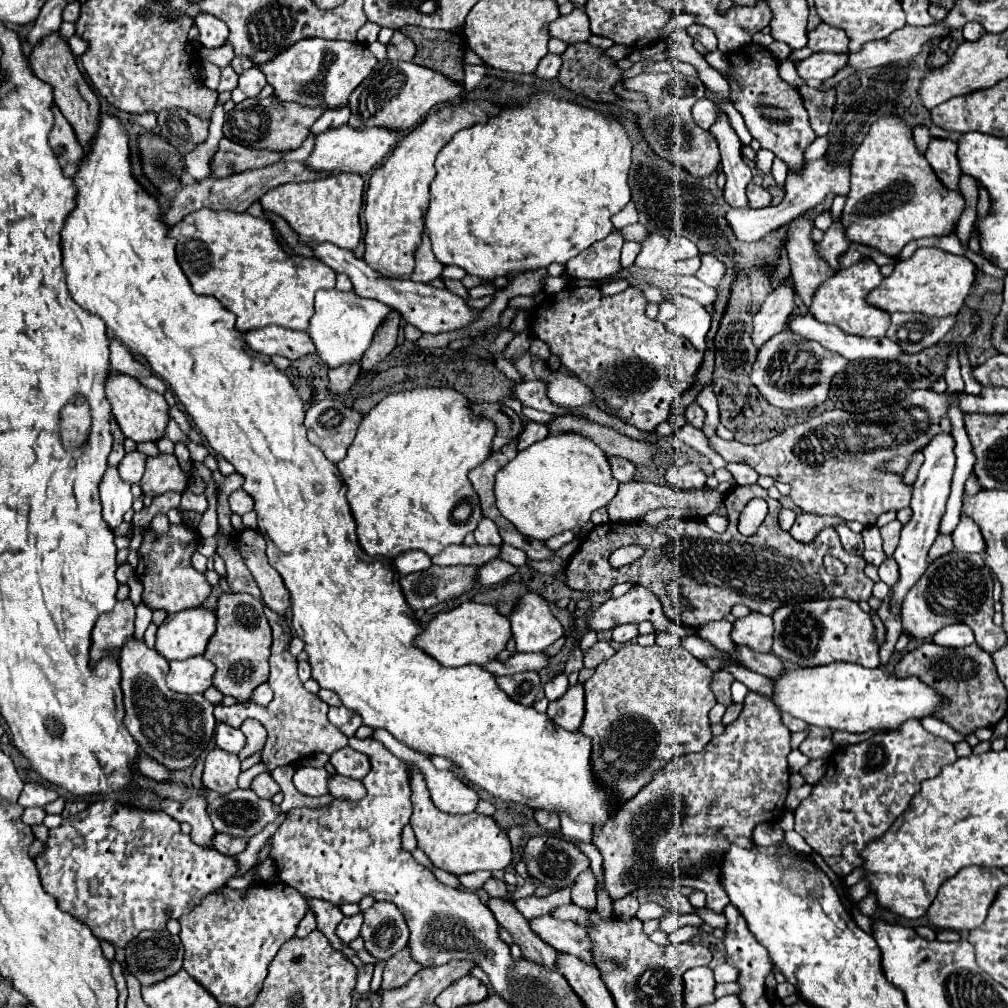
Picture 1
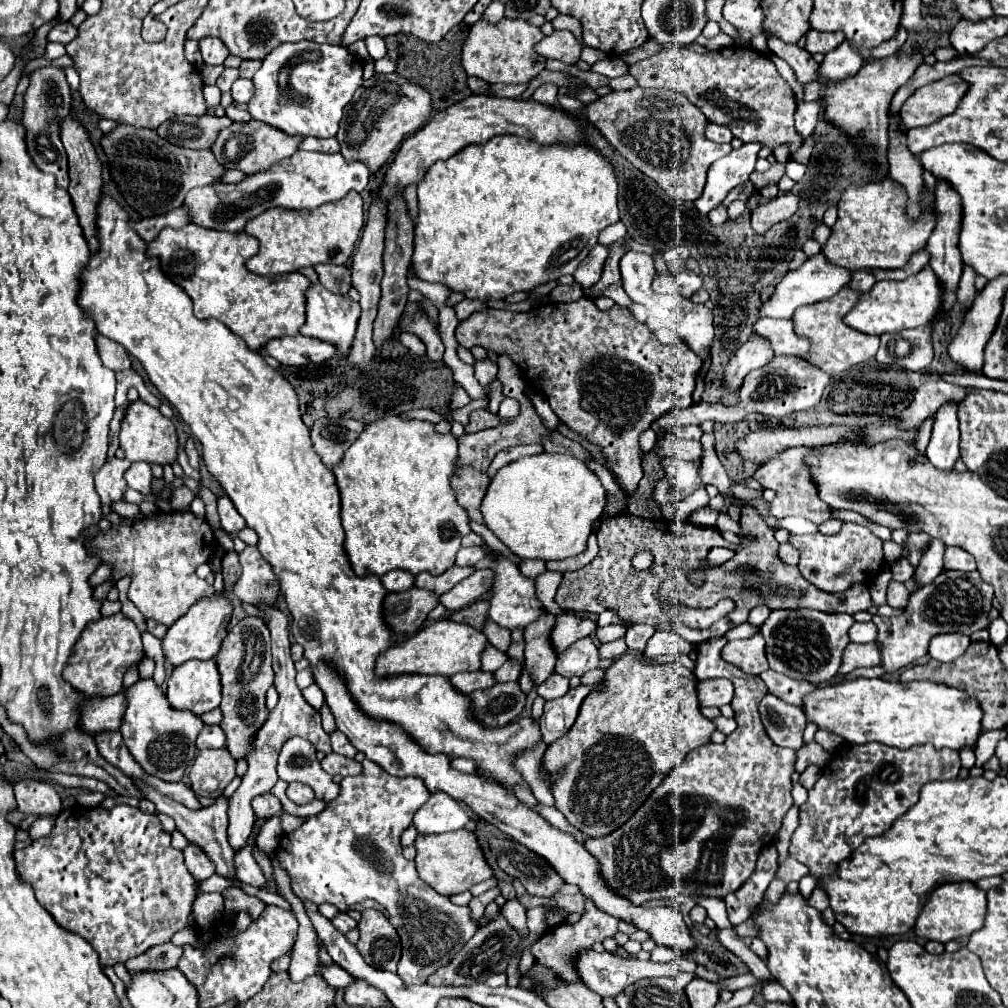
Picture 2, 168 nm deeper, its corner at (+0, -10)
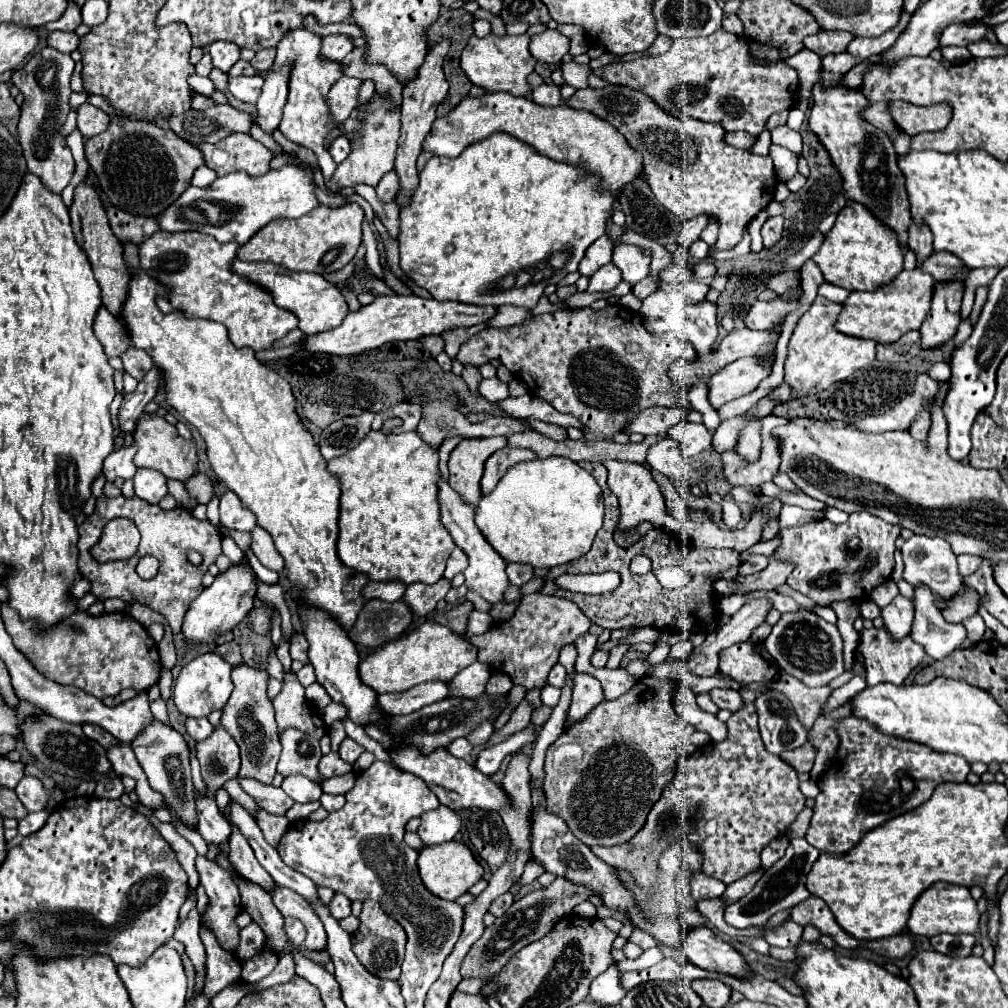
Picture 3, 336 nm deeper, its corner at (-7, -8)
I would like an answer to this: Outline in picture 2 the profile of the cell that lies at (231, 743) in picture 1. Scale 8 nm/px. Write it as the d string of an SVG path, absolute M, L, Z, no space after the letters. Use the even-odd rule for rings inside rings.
M203 726L203 730L197 736L197 748L221 748L225 746L225 734L219 726Z

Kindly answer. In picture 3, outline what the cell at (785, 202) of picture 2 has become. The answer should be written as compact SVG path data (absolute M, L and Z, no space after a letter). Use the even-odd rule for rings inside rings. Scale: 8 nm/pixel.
M772 216L764 222L762 226L762 238L764 238L764 248L774 246L780 236L782 236L782 226L784 226L784 218L782 216Z

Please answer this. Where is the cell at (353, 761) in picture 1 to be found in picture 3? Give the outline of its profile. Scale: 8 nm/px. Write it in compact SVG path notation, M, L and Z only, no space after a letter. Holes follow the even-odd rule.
M330 752L320 760L320 774L324 778L332 778L332 776L338 776L338 774L348 774L352 770L354 770L354 766L340 760L338 752Z

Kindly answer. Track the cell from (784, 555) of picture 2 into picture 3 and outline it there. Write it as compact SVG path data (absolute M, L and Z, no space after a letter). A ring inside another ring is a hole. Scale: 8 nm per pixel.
M770 556L768 560L770 562L762 572L756 572L752 576L736 576L742 582L742 588L738 590L738 594L746 594L752 590L772 590L778 584L786 582L786 578L792 572L792 564L784 560L776 560L774 556Z

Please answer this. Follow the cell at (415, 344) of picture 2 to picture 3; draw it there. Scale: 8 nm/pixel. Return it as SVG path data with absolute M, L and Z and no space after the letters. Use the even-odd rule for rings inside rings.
M424 336L424 338L420 338L420 342L422 342L424 350L428 350L432 356L438 356L444 348L444 340L440 336Z

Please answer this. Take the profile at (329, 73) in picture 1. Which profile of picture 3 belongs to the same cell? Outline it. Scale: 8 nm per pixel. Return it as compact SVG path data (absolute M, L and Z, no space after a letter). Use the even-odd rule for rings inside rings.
M290 30L276 46L276 60L268 72L276 72L276 68L288 66L288 74L290 74L288 76L288 100L286 100L278 130L288 140L292 140L316 154L318 164L322 168L324 182L328 182L336 170L336 162L324 148L324 142L330 132L338 130L338 122L330 114L328 92L344 76L344 72L342 72L342 62L324 60L320 56L320 44L322 44L322 38L308 30Z

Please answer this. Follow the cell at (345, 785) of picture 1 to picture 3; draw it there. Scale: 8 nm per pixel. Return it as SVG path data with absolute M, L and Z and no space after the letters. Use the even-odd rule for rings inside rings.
M290 728L288 732L280 734L280 742L282 754L278 762L278 772L282 776L306 776L318 784L324 782L318 772L322 752L316 738Z

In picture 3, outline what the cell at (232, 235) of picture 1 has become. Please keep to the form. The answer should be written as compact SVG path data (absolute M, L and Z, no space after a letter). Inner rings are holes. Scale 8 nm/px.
M156 232L152 238L148 238L144 244L140 244L140 260L142 260L144 272L148 272L152 278L156 278L158 282L166 284L172 290L170 296L162 296L156 300L156 304L162 312L182 310L190 318L216 320L228 328L228 334L230 334L230 340L234 342L234 346L238 346L238 348L250 346L252 350L260 352L260 350L270 348L272 342L284 338L294 328L298 328L298 320L292 312L278 308L268 290L264 290L256 282L242 278L230 270L238 248L240 248L240 244L220 244L220 242L216 242L214 236L208 236L202 232L176 232L176 234L174 232Z

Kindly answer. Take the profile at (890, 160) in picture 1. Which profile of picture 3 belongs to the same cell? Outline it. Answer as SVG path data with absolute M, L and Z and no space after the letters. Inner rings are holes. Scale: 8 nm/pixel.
M852 202L838 212L836 224L826 234L822 248L812 256L820 266L824 280L848 290L876 290L880 284L888 284L904 270L904 248L888 224L882 224L872 212L864 210L864 204Z

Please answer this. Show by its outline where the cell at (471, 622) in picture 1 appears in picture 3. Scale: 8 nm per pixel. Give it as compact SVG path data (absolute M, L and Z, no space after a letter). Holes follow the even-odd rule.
M424 622L416 630L408 632L406 636L392 640L368 654L360 662L360 678L366 686L376 690L378 694L384 692L404 692L416 684L442 680L448 682L466 666L478 660L476 646L466 636L456 636L456 632L448 630L436 622Z

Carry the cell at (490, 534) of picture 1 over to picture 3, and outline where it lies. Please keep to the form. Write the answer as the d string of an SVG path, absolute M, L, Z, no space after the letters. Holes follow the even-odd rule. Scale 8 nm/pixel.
M454 548L454 552L452 552L450 558L448 558L444 578L452 578L452 576L456 576L458 572L464 572L466 566L468 566L468 556L464 556L464 552L460 552L460 548Z

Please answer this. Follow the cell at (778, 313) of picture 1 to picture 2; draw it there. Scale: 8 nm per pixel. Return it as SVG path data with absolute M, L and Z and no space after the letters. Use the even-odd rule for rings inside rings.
M753 338L747 344L743 344L739 350L733 352L733 356L729 358L729 364L723 370L723 388L727 392L735 392L741 388L743 378L769 364L773 360L773 352L769 350L769 342L761 342L761 338Z

